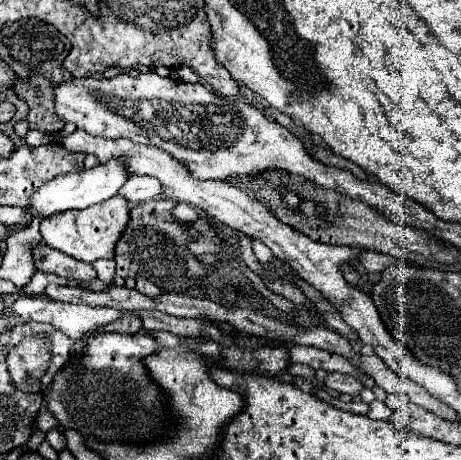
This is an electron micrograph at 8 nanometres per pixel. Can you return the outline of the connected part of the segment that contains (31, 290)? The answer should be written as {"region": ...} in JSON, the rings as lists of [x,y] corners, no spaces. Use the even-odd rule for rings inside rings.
{"region":[[[35,272],[35,274],[33,274],[33,278],[31,278],[31,284],[29,284],[29,286],[25,286],[23,294],[29,294],[29,296],[39,296],[39,294],[43,294],[45,286],[51,283],[57,284],[59,286],[67,286],[68,280],[63,277],[53,276],[53,274]]]}

